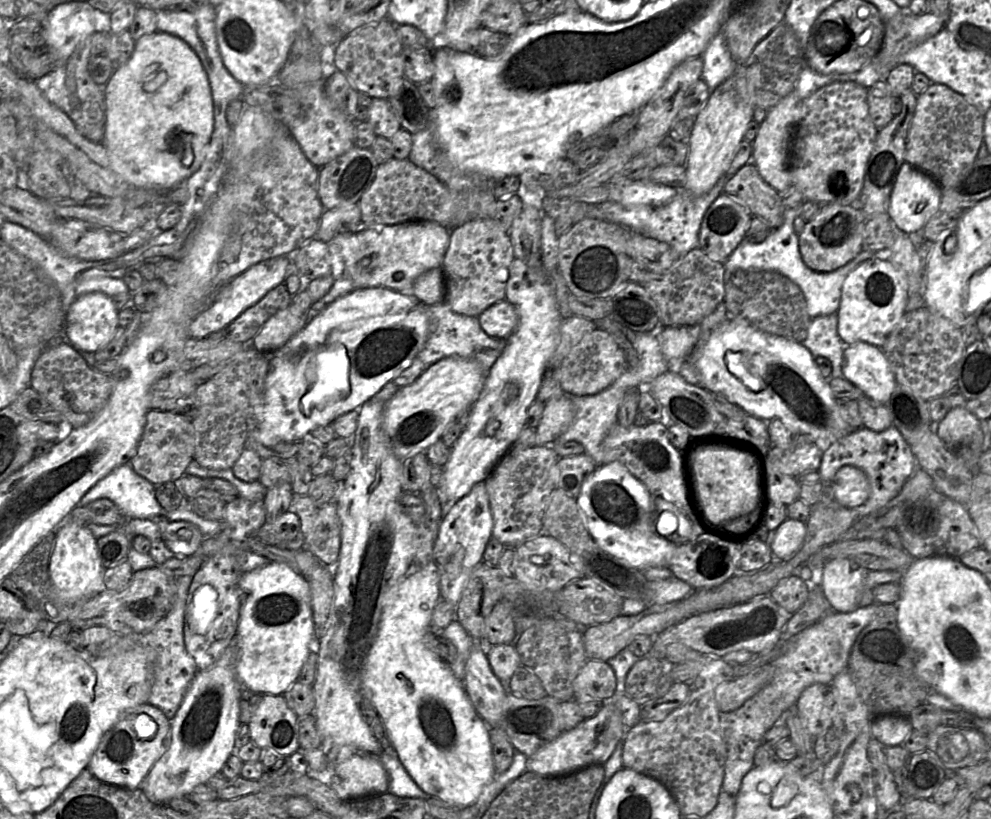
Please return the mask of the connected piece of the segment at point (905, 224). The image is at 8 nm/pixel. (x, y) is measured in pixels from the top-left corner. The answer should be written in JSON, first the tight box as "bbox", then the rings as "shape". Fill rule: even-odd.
{"bbox":[887,162,942,233],"shape":[[[905,162],[891,192],[887,215],[899,232],[921,233],[924,225],[939,210],[942,193],[941,186],[931,176]]]}

